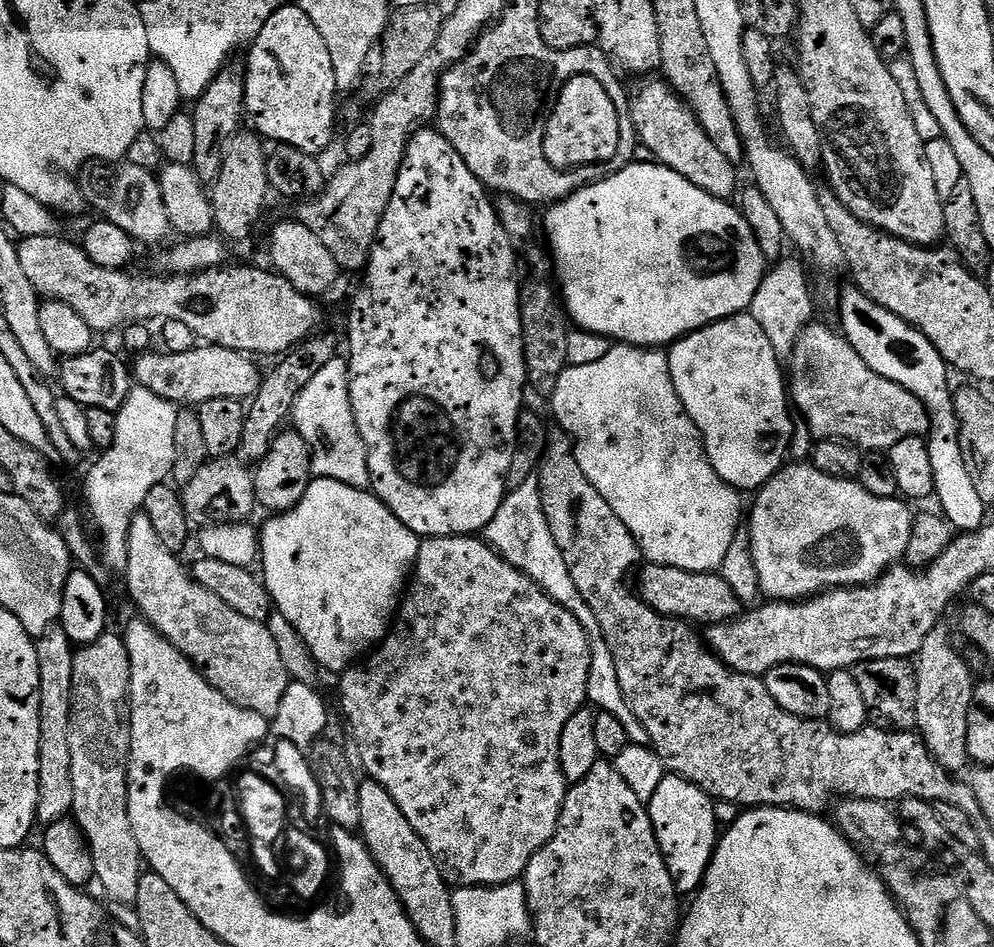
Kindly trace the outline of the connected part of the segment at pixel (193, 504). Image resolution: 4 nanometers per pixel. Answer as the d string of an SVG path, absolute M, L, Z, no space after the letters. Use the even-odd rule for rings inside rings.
M218 456L209 459L190 484L182 490L185 512L193 525L205 524L211 530L221 524L242 524L249 519L252 511L257 511L256 477L253 469L243 459L236 456Z

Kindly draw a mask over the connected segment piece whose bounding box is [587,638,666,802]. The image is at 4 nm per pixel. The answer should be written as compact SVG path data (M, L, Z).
M596 638L591 641L591 646L592 665L588 675L587 703L593 709L614 714L614 718L618 718L618 722L622 722L622 726L626 726L626 734L631 743L626 750L622 750L622 754L615 756L614 763L618 774L622 774L622 778L626 778L626 786L630 786L630 790L634 790L634 794L638 794L640 800L647 802L651 800L654 790L658 790L658 786L662 786L662 778L666 774L664 763L662 758L658 758L655 750L648 745L648 735L642 722L638 722L638 718L634 718L630 706L626 706L626 694L622 694L622 686L618 683L618 670L614 670L614 658L610 654L606 642L602 638Z

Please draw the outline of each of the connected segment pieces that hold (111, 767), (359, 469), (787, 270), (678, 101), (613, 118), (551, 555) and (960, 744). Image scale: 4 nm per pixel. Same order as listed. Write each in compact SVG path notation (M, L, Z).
M104 631L97 641L75 649L74 690L70 710L70 774L74 778L71 815L80 825L94 860L95 879L120 904L135 905L142 857L128 809L130 656L123 635Z
M337 358L329 362L302 390L302 394L296 397L296 404L292 408L290 417L295 431L306 438L306 442L312 451L313 477L322 480L337 480L346 486L367 489L371 485L370 466L368 465L368 451L362 442L362 434L358 434L358 426L354 422L354 410L350 406L350 390L348 389L348 361Z
M781 258L771 265L764 281L760 283L758 294L754 294L754 302L750 309L751 316L758 322L758 326L762 326L762 330L766 330L770 346L774 346L776 355L781 358L791 357L795 353L802 330L814 320L812 292L808 289L807 278L804 277L805 265L799 259L788 259Z
M667 83L644 84L640 93L631 97L633 124L639 136L639 143L653 152L655 159L670 170L682 174L694 186L706 190L719 200L731 201L737 195L736 168L733 161L702 130L698 118L684 103L679 94Z
M593 76L570 78L570 82L562 86L560 97L546 126L544 153L550 166L563 172L577 169L591 171L607 167L607 164L619 159L621 140L624 140L625 135L621 115L611 89L598 78Z
M539 479L527 480L522 482L522 486L511 489L505 495L498 514L494 514L494 518L484 527L482 536L499 552L504 560L510 562L518 570L525 572L547 596L554 598L554 602L558 602L563 608L569 608L581 622L592 620L590 606L586 606L582 594L578 594L578 586L574 586L574 578L570 578L570 570L566 570L566 558L562 558L562 550L558 550L558 546L554 542L554 534L544 517Z
M937 626L926 638L926 642L922 642L914 667L918 678L916 728L919 735L924 737L924 743L932 751L932 756L947 772L960 774L970 764L967 726L974 687L972 672L968 669L967 662L960 657L959 650L952 645L944 626Z

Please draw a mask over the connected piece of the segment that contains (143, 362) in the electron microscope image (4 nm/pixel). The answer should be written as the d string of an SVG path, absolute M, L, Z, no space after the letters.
M213 344L195 346L186 353L156 351L149 350L135 357L135 383L177 406L199 406L210 402L210 398L234 398L248 402L260 388L262 371L260 372L259 366L255 364L257 361L251 355Z

